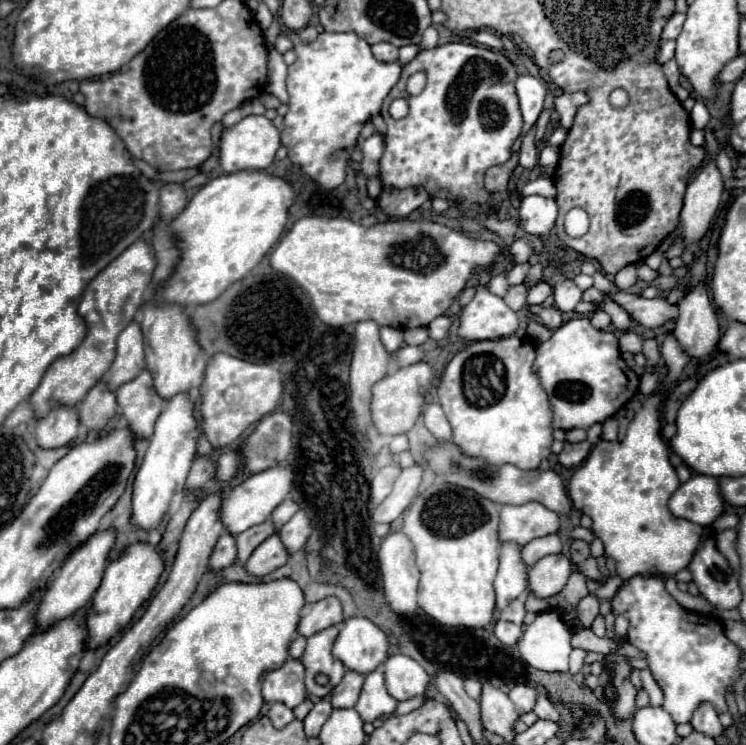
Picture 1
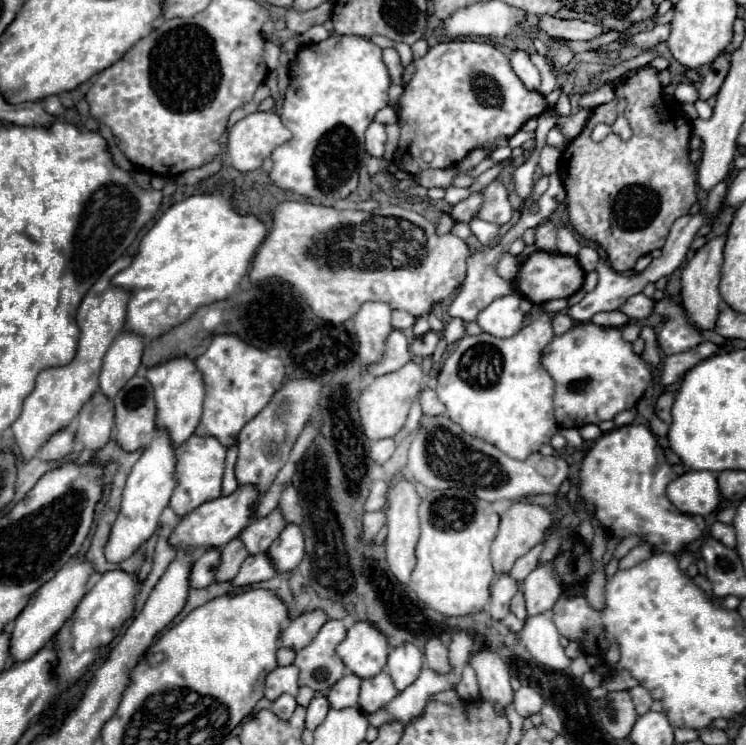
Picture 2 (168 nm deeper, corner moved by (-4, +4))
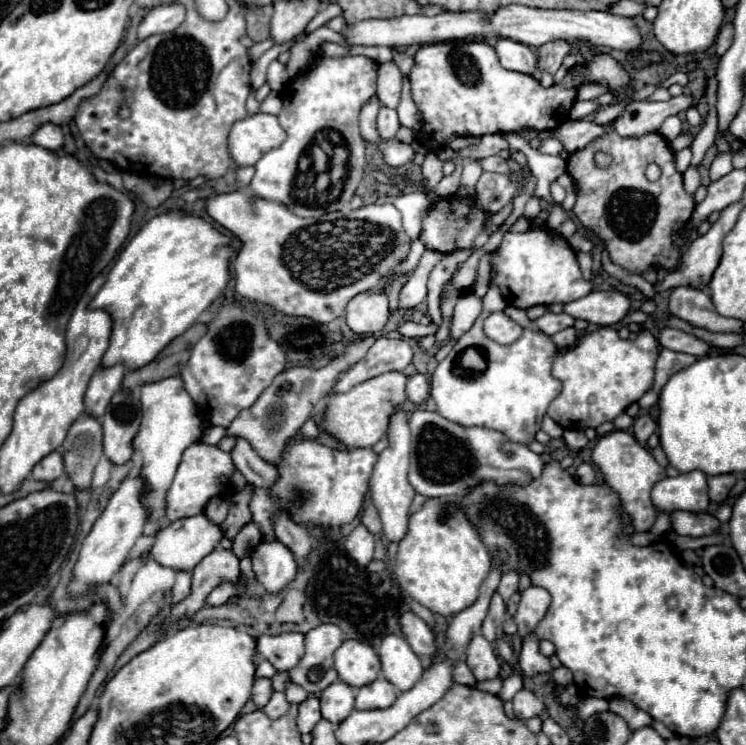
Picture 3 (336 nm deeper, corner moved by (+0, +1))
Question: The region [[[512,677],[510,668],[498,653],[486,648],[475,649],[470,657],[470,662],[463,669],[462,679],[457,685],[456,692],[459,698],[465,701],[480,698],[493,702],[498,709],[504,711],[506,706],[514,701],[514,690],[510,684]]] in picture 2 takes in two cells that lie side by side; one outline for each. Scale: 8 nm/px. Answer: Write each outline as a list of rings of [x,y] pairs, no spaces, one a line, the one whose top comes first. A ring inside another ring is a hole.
[[[475,649],[469,665],[475,670],[480,699],[491,701],[504,711],[514,701],[514,690],[510,684],[510,668],[501,656],[491,649]]]
[[[466,664],[462,672],[462,679],[456,689],[457,695],[460,699],[471,701],[480,697],[479,685],[475,670],[471,665]]]

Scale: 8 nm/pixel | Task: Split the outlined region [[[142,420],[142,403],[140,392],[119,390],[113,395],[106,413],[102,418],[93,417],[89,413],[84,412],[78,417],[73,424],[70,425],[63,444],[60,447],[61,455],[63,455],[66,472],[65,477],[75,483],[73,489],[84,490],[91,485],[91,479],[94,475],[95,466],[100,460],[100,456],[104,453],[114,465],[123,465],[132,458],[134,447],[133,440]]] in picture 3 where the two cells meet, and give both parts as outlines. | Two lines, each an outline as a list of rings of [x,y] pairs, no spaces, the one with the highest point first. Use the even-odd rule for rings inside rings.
[[[119,390],[113,395],[101,418],[103,453],[114,465],[123,465],[132,458],[133,440],[142,420],[140,392]]]
[[[84,412],[78,417],[73,424],[70,425],[63,444],[60,447],[61,455],[63,455],[66,472],[65,477],[75,483],[73,489],[84,490],[91,485],[91,479],[94,475],[95,466],[103,454],[103,427],[102,420],[93,417],[89,413]]]

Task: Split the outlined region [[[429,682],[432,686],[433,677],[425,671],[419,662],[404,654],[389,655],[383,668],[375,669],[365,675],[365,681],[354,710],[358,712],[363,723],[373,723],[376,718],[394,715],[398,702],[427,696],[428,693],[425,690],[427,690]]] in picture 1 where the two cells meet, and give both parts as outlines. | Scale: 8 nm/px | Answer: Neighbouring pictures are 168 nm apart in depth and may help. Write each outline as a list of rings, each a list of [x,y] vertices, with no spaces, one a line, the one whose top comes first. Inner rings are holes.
[[[404,654],[389,655],[383,665],[384,682],[388,694],[392,698],[395,698],[397,702],[403,702],[405,700],[411,700],[411,698],[427,696],[427,686],[432,686],[433,677],[425,671],[425,668],[414,661],[413,658],[405,656]]]
[[[383,668],[365,675],[365,681],[354,706],[363,723],[373,723],[377,718],[394,715],[398,702],[386,690]]]

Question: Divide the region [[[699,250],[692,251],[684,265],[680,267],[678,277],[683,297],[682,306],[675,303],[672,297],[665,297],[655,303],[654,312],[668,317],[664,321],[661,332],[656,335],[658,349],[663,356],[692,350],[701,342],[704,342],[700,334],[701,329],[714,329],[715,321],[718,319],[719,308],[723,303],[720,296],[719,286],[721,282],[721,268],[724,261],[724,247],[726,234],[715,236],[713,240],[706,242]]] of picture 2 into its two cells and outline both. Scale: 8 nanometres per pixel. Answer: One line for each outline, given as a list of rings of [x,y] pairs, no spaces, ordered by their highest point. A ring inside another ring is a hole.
[[[726,234],[715,236],[713,240],[706,242],[699,250],[692,251],[684,265],[680,267],[678,277],[683,297],[682,307],[687,314],[689,323],[698,329],[714,329],[715,321],[718,319],[719,308],[723,303],[720,296],[719,286],[721,282],[721,268],[724,261],[724,247]]]
[[[672,297],[656,302],[654,312],[668,317],[661,332],[656,335],[658,349],[663,356],[692,350],[704,342],[700,329],[689,323],[684,307],[675,303]]]

